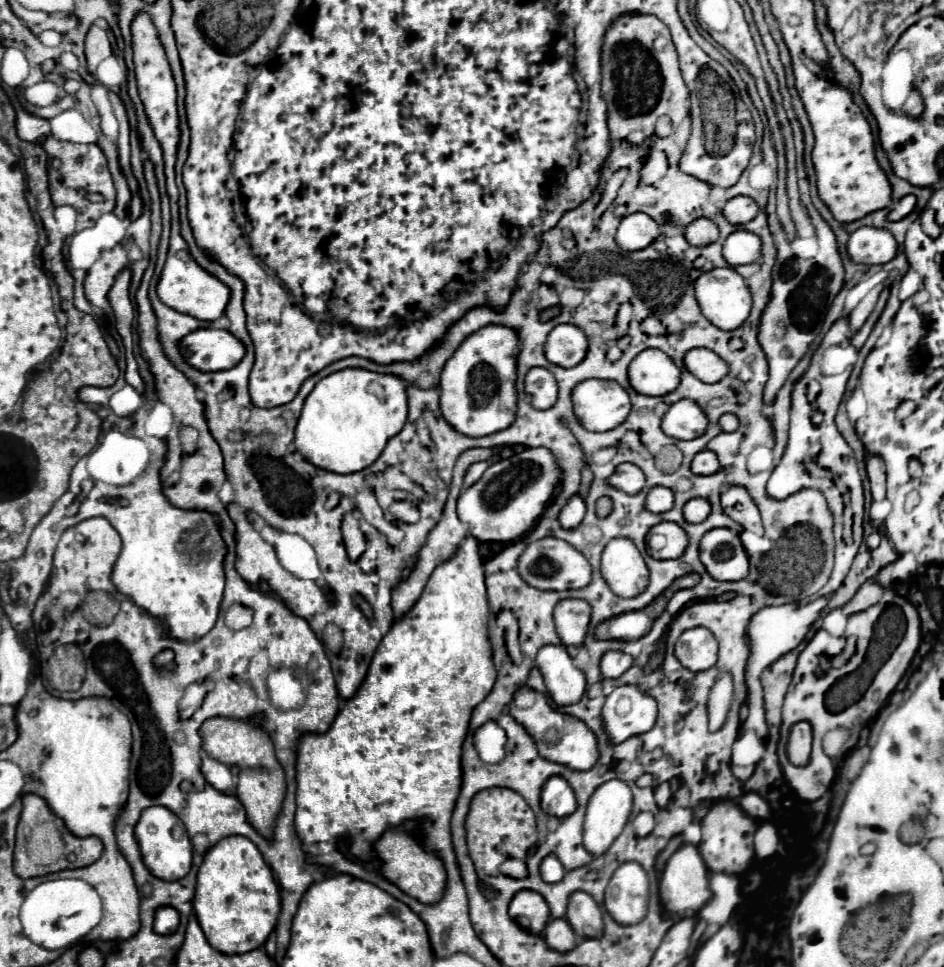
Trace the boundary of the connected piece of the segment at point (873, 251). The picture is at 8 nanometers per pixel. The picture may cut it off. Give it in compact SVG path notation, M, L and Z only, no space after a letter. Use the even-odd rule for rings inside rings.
M860 227L850 235L848 253L852 261L866 265L884 265L894 259L898 243L888 229Z

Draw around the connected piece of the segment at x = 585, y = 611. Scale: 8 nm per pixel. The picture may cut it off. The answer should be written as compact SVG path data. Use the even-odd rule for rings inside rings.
M564 599L554 609L554 623L564 645L582 645L590 627L590 605L582 599Z

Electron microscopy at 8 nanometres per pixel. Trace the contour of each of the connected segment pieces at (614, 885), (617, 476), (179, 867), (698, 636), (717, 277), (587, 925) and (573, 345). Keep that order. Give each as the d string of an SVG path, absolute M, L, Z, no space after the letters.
M624 863L612 875L604 907L620 925L636 925L648 913L650 881L638 863Z
M632 463L618 465L614 475L610 477L610 485L614 485L616 489L620 489L628 495L636 495L638 491L642 491L644 483L646 483L646 477L644 477L642 469Z
M148 807L142 811L138 823L136 823L136 841L144 859L144 865L148 867L148 871L152 871L152 875L156 875L158 879L164 881L176 881L186 877L186 873L190 871L192 865L192 843L190 837L184 829L184 823L180 823L180 819L176 815L172 815L172 811L168 811L166 807Z
M694 627L680 635L676 643L678 661L690 671L706 671L718 661L718 643L706 627Z
M732 267L712 269L712 271L706 271L704 275L700 275L696 281L696 299L700 303L704 317L722 331L734 331L736 327L740 327L744 323L744 319L748 319L750 309L752 309L750 289L748 289L746 281Z
M576 891L570 895L566 919L572 925L574 933L582 939L598 939L604 935L602 909L584 891Z
M558 325L546 339L546 359L560 367L574 367L586 357L586 335L574 325Z

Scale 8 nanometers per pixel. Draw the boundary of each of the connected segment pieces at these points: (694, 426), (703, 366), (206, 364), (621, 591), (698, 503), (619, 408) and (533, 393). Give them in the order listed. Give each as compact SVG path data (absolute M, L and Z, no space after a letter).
M680 399L670 405L662 417L662 431L674 439L696 439L706 433L708 415L692 399Z
M692 349L684 357L684 367L704 383L718 383L728 373L728 363L710 349Z
M196 329L184 335L178 349L188 365L204 373L232 369L244 357L244 345L224 329Z
M618 537L604 547L602 577L620 597L636 597L646 589L648 567L630 539Z
M702 497L690 499L684 507L684 517L688 523L702 523L710 513L712 513L712 507L708 499L702 499Z
M586 379L572 393L574 413L588 431L608 431L624 423L630 397L616 381Z
M544 367L530 369L526 375L526 393L530 395L534 409L550 409L558 399L554 375Z

